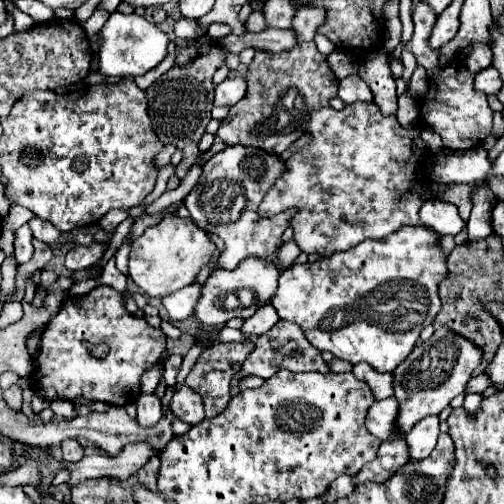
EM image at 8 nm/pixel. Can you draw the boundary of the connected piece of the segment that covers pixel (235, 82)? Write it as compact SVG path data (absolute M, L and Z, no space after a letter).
M228 77L216 87L214 105L236 105L246 95L246 81L242 77Z

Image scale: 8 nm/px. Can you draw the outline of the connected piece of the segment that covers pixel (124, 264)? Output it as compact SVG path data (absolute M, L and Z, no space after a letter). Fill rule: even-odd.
M124 242L115 254L116 266L125 275L128 274L128 256L131 251L131 247L132 244Z

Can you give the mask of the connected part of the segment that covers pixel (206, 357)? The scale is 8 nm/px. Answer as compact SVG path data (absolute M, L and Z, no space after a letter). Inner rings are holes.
M240 341L240 343L216 343L216 345L206 349L200 359L197 360L190 373L185 379L185 383L188 383L194 391L198 391L202 395L202 401L204 401L204 413L208 419L220 415L228 401L230 401L230 389L228 389L228 383L230 383L230 377L232 373L236 373L242 363L246 361L246 355L252 351L252 345L248 345L246 341Z

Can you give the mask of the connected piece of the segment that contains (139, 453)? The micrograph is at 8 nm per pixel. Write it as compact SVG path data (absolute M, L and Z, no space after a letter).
M146 441L126 445L116 457L108 455L88 455L80 459L78 463L64 463L70 469L70 487L76 485L82 479L100 479L100 477L112 477L112 479L128 479L134 475L140 467L144 467L152 457L160 455L162 449L152 449Z

